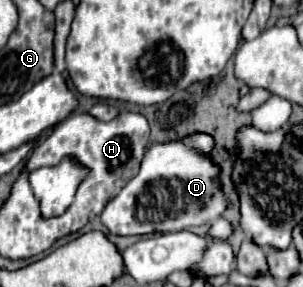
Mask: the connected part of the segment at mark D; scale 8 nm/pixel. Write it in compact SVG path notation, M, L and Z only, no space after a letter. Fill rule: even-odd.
M204 133L190 135L184 141L152 145L142 159L140 173L102 211L102 225L112 235L146 235L212 223L226 209L218 191L218 167L210 161L212 147L214 139Z

